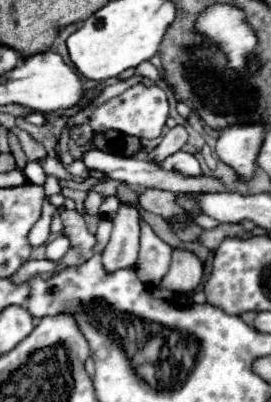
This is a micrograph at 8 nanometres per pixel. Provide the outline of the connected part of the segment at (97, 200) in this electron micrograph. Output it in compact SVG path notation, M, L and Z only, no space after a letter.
M90 191L90 193L88 193L88 197L86 197L86 201L84 201L86 213L98 213L98 207L100 207L100 203L102 203L102 201L104 201L104 197L102 197L100 193Z

